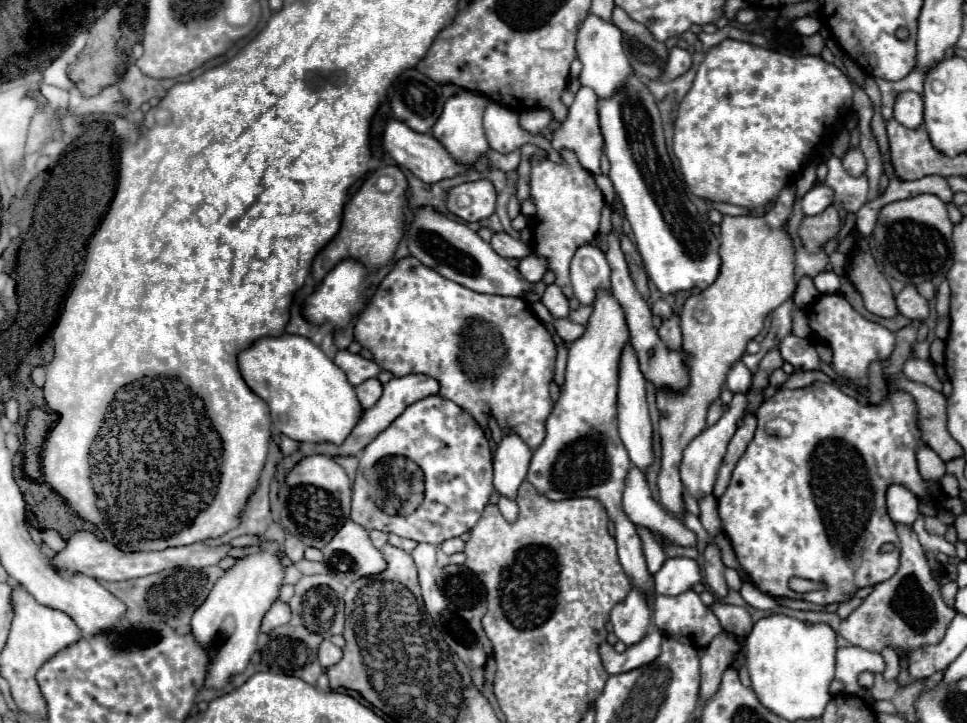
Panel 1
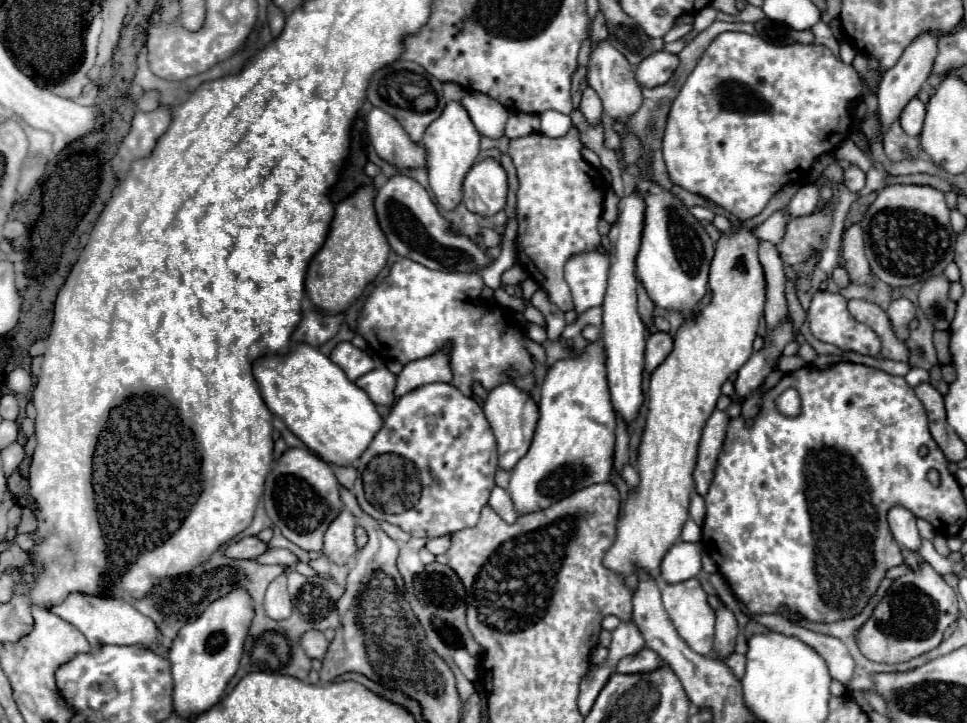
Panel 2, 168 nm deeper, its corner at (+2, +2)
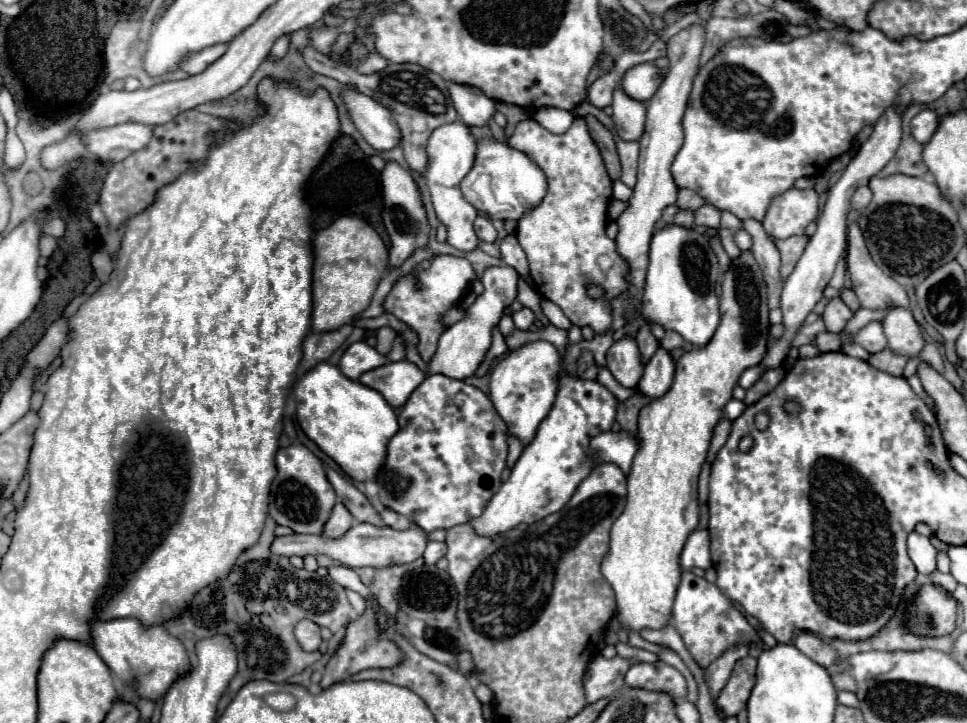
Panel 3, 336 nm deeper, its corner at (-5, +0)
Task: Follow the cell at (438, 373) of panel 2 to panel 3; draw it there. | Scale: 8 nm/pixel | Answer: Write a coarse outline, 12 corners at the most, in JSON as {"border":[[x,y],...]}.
{"border":[[484,272],[484,292],[450,326],[428,374],[466,380],[516,298],[518,272]]}

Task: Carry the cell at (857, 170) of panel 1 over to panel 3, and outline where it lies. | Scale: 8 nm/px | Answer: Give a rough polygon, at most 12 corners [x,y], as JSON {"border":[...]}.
{"border":[[860,186],[852,196],[852,208],[864,210],[872,190]]}

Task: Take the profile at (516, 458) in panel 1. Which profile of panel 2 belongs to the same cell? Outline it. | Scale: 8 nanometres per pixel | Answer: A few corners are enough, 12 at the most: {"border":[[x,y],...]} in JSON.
{"border":[[513,382],[489,390],[483,410],[499,468],[513,470],[539,420]]}

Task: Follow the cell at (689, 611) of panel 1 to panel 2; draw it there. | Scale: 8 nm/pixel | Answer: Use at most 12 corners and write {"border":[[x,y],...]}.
{"border":[[697,578],[661,588],[687,646],[713,652],[715,610]]}

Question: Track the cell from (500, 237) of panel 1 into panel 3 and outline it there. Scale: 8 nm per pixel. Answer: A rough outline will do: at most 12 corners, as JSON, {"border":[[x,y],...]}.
{"border":[[478,216],[474,232],[484,242],[496,242],[498,232],[490,218]]}

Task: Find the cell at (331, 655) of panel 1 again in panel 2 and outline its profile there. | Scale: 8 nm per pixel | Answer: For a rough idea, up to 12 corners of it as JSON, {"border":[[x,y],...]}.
{"border":[[321,630],[301,634],[309,658],[323,658],[329,640]]}

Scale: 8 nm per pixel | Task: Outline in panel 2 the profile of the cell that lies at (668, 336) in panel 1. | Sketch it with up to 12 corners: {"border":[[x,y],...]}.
{"border":[[665,332],[647,340],[645,370],[653,372],[671,352]]}

